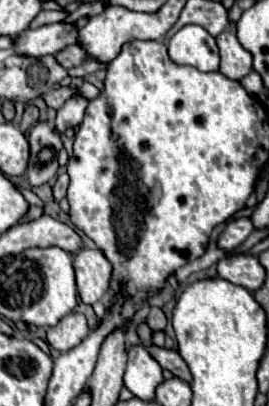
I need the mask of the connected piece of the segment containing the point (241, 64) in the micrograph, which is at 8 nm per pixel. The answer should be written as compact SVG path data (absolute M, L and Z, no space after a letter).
M224 31L216 37L220 49L220 73L240 81L252 71L252 55L240 45L234 31Z

